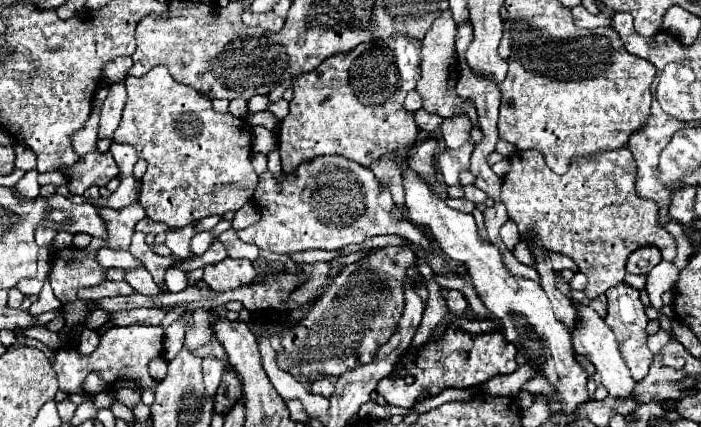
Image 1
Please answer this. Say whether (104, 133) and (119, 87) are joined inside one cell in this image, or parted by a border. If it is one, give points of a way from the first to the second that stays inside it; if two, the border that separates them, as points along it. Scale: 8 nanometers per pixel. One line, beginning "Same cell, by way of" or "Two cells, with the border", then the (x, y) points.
Same cell, by way of (106, 106)

